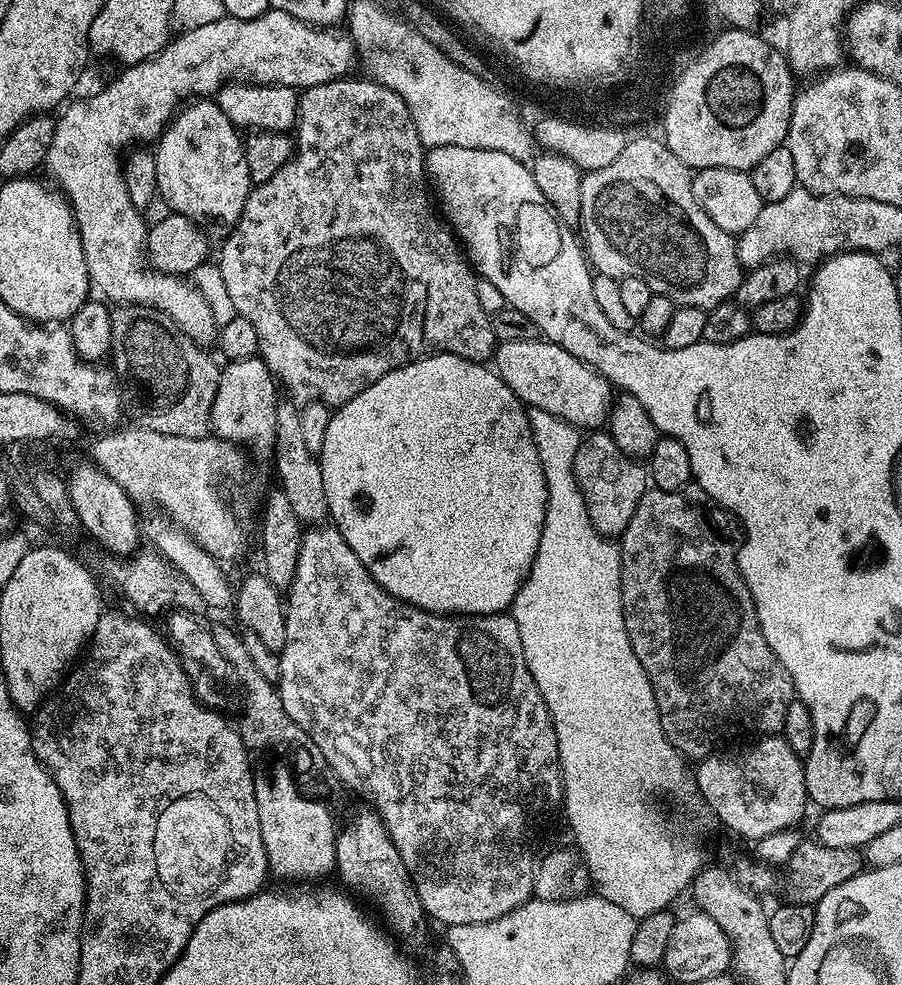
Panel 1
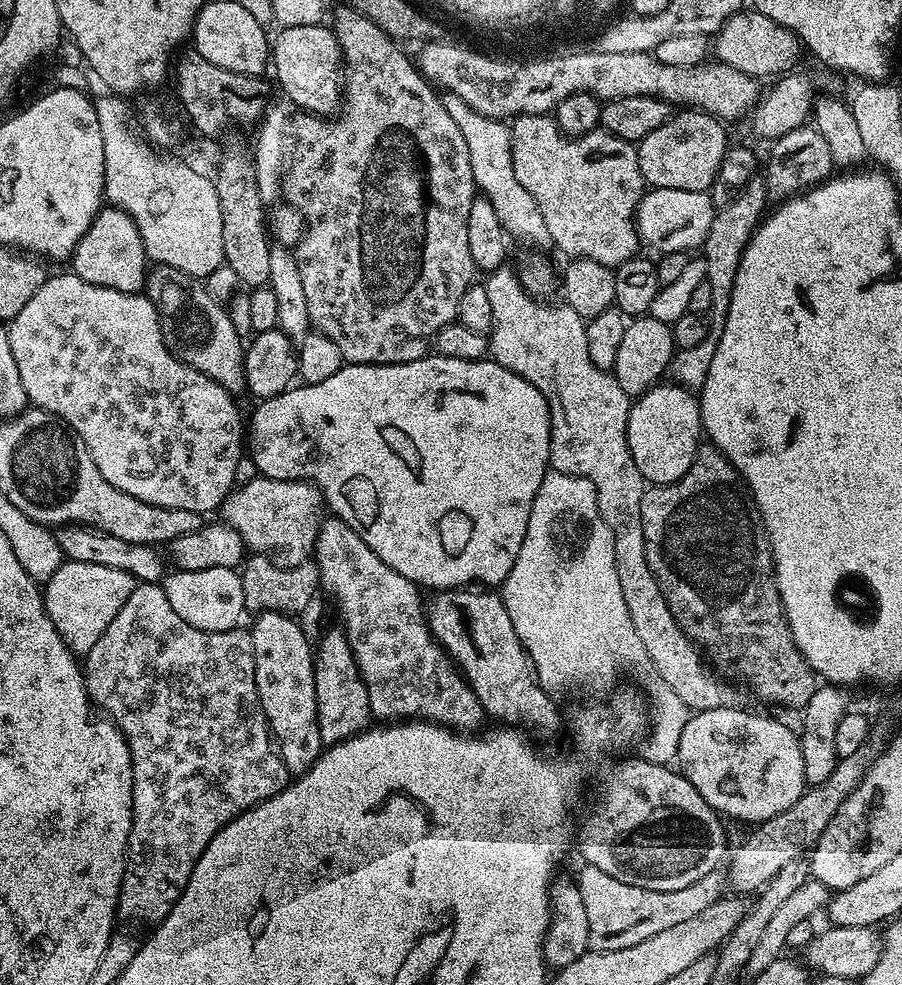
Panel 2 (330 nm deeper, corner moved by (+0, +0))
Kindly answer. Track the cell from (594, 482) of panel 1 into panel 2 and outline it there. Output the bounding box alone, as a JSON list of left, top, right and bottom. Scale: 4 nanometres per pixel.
[666,178,768,392]

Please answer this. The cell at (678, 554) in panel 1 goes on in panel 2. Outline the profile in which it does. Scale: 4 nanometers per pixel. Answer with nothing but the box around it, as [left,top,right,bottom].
[640,443,818,710]

